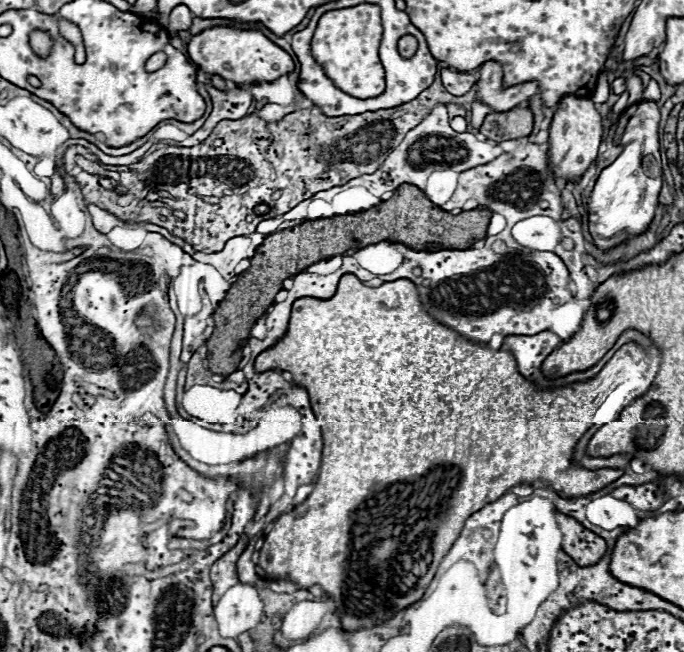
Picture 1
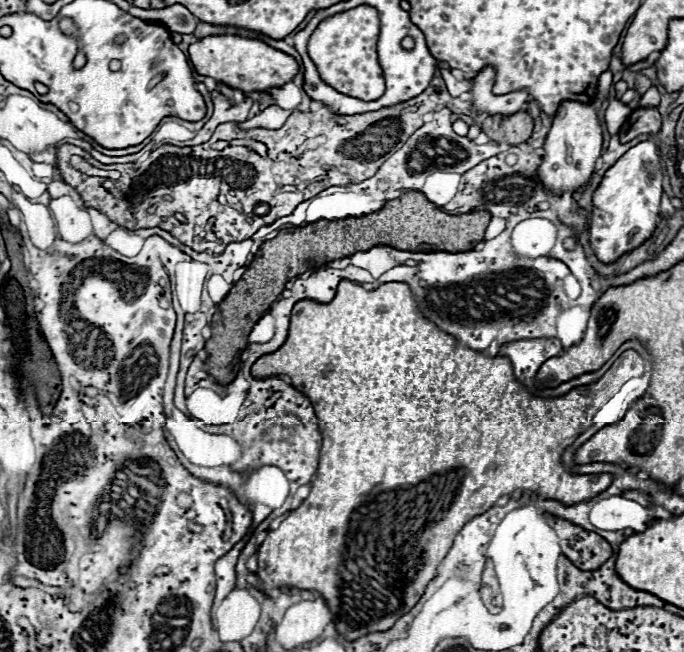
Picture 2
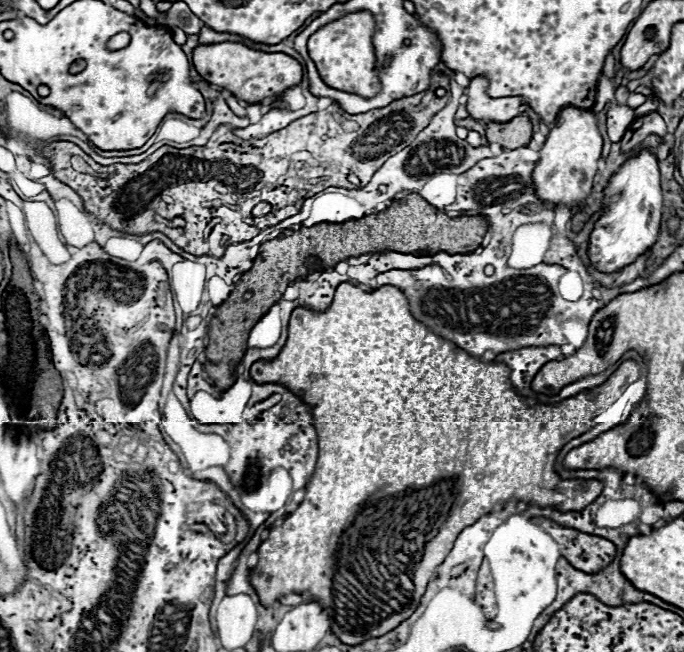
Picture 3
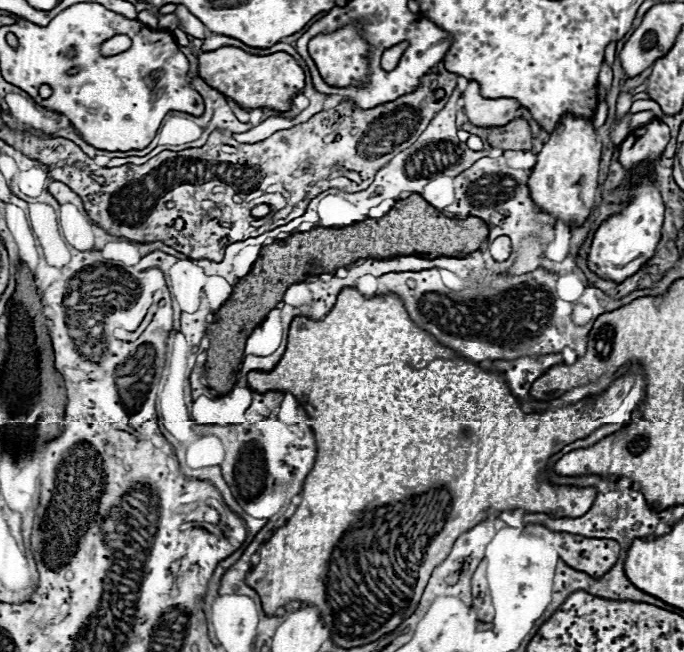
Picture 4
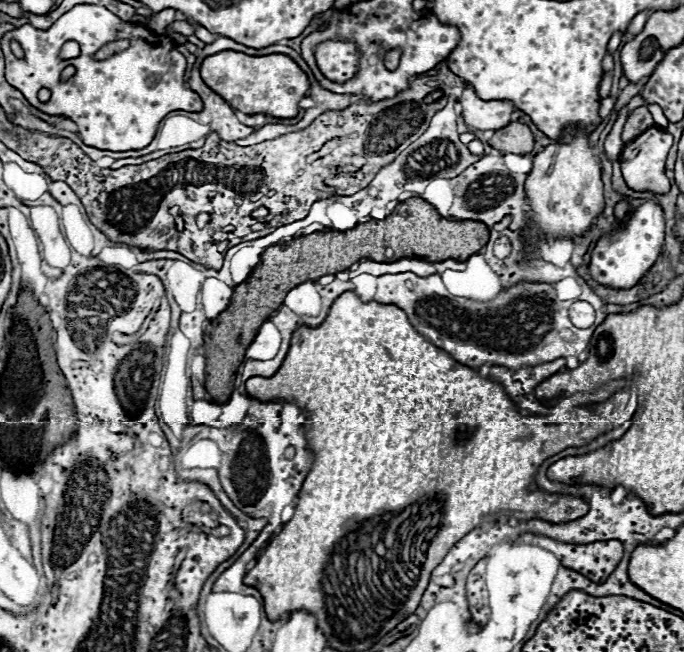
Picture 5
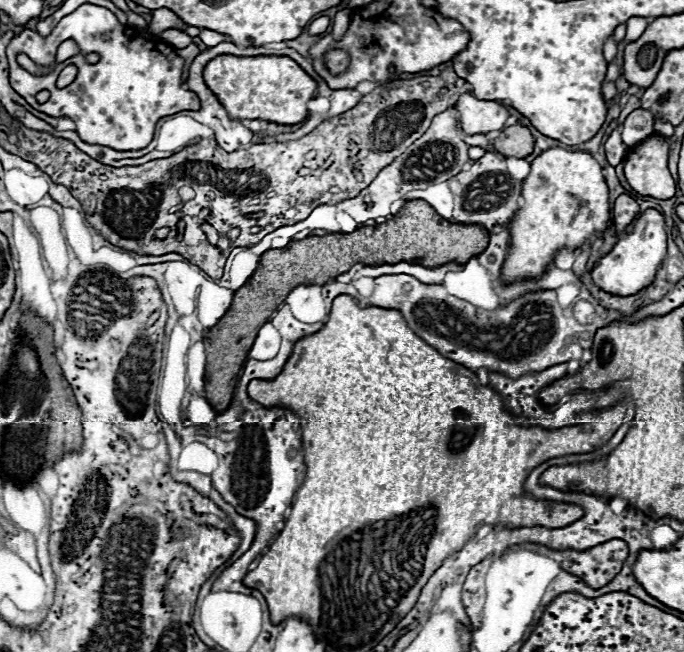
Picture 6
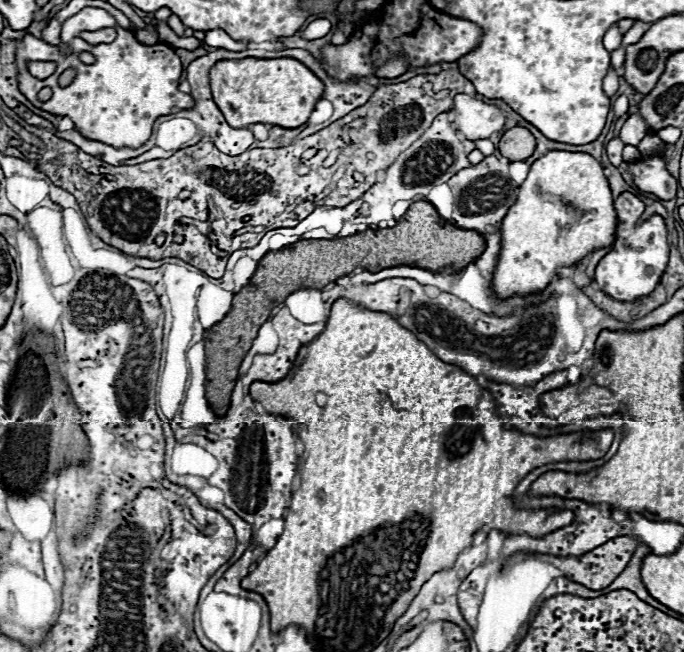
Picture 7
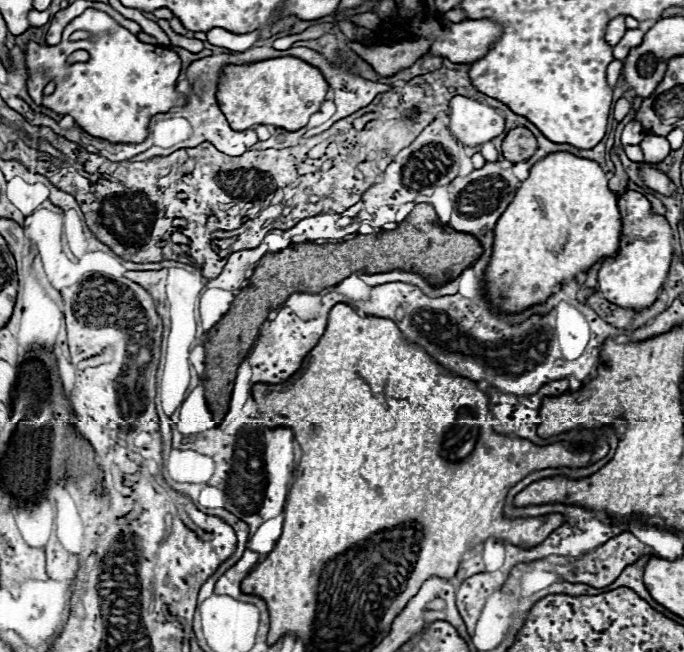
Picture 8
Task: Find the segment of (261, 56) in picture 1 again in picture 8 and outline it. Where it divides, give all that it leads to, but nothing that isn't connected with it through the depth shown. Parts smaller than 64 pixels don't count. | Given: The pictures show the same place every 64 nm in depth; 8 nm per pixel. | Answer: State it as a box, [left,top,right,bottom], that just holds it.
[216,56,328,132]

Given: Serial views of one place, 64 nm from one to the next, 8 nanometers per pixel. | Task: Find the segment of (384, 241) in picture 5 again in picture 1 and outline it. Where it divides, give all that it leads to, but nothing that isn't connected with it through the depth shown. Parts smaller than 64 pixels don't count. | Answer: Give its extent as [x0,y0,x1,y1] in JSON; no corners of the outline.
[206,186,490,376]

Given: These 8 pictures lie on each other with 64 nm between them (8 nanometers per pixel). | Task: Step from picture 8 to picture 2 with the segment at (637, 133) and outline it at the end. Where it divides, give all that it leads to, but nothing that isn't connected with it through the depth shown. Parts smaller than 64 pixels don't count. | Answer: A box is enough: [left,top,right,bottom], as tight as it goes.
[636,86,660,108]

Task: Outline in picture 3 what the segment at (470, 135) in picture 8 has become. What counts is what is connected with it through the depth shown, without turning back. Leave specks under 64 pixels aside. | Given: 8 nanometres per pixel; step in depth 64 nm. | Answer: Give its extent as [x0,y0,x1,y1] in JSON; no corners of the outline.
[466,78,524,122]

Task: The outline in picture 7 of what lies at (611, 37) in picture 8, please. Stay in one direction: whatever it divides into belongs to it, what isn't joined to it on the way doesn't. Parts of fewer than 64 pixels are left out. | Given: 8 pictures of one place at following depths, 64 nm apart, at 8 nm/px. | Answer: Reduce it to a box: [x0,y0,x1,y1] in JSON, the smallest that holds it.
[604,22,622,52]

